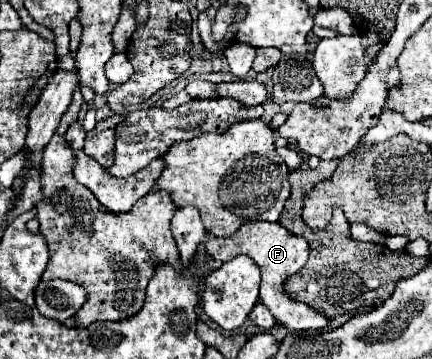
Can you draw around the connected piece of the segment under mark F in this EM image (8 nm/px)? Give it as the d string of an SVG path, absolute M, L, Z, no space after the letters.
M248 221L234 235L230 235L230 237L212 237L210 241L206 241L204 247L206 247L206 253L212 259L218 259L218 261L230 261L236 255L248 255L258 265L258 269L262 273L260 301L272 311L276 321L280 321L286 329L296 333L296 331L308 331L308 329L322 329L322 327L328 325L328 319L324 315L320 315L318 311L314 311L312 307L308 307L304 303L292 301L282 289L286 277L290 277L298 269L302 269L306 259L308 259L308 243L306 243L306 239L288 233L278 223Z

